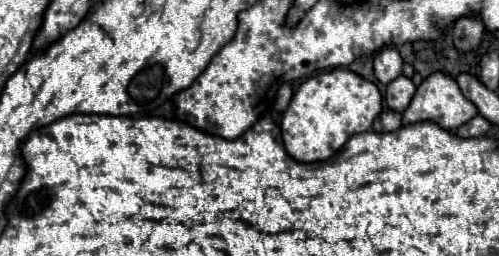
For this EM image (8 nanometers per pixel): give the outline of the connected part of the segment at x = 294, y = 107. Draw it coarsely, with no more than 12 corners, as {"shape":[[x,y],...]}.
{"shape":[[336,68],[282,114],[296,162],[322,162],[382,110],[376,84]]}

